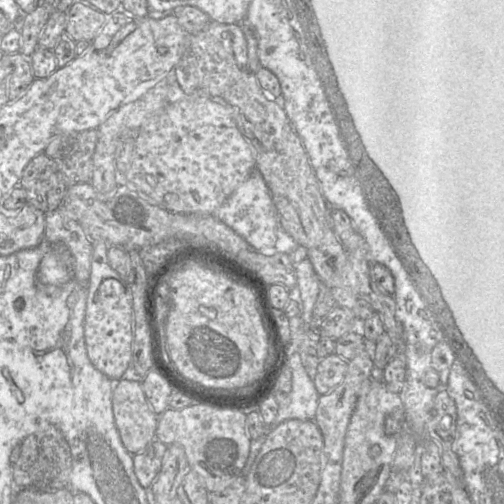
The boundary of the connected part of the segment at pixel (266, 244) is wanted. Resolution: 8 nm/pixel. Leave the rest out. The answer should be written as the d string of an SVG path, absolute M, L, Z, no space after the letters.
M256 168L216 210L214 215L242 237L251 249L257 252L270 252L277 248L279 237L277 211L271 193Z

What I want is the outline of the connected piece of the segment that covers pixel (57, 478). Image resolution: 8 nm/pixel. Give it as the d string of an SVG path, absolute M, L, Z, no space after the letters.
M41 423L37 431L30 434L12 451L10 466L14 486L19 489L56 491L69 488L72 454L66 438L50 423Z

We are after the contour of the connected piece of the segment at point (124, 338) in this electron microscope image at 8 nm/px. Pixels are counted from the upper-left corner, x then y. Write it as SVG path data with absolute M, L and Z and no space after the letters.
M92 242L90 275L84 317L84 341L92 365L111 381L123 378L132 357L133 310L131 293L126 281L114 271L107 259L104 242Z

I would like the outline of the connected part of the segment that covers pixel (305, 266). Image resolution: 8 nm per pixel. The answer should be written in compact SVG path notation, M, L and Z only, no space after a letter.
M309 259L295 265L294 271L297 279L297 298L301 319L306 325L314 326L313 307L322 283Z

